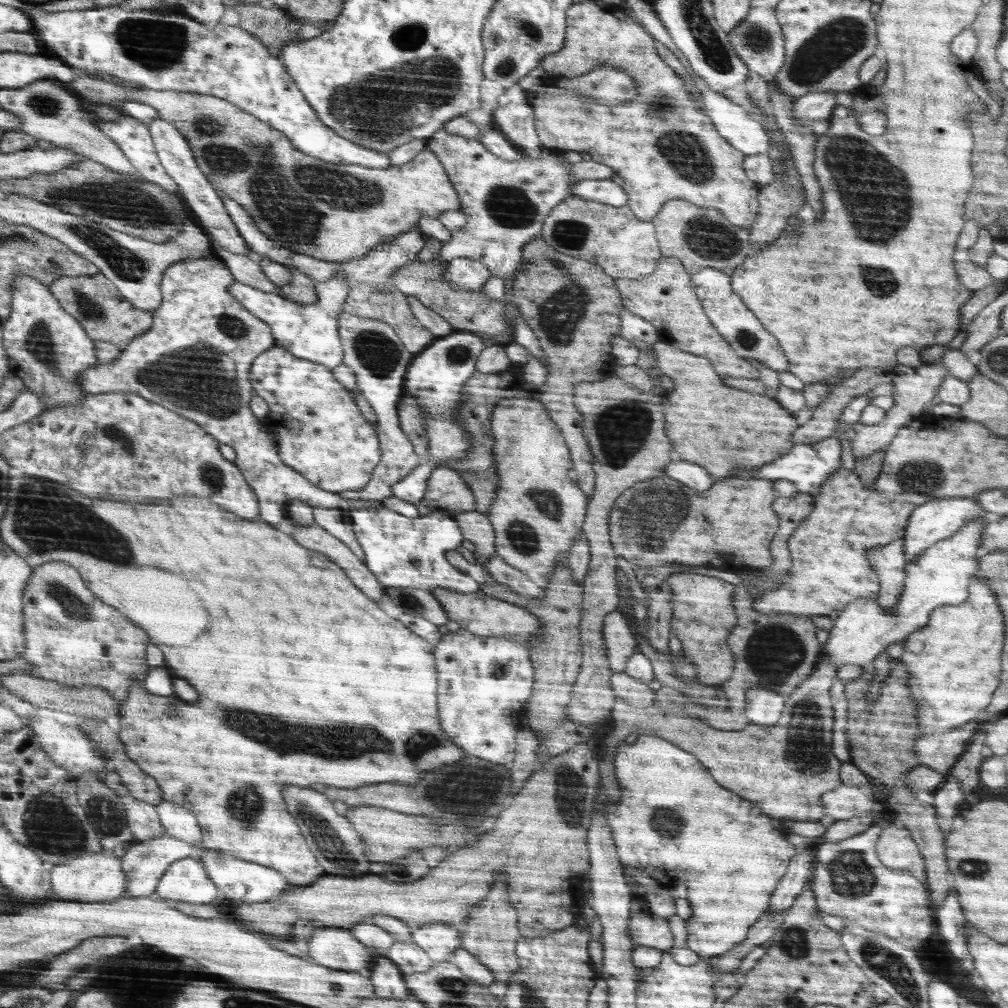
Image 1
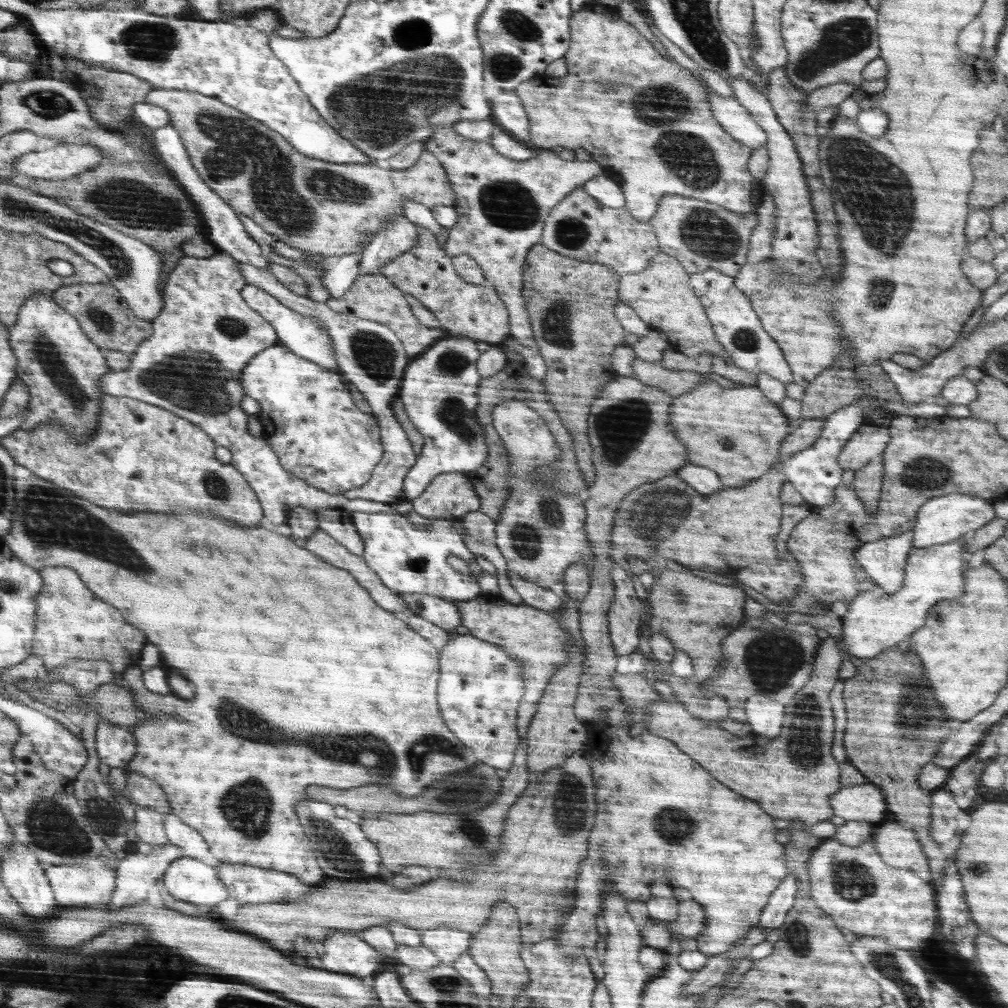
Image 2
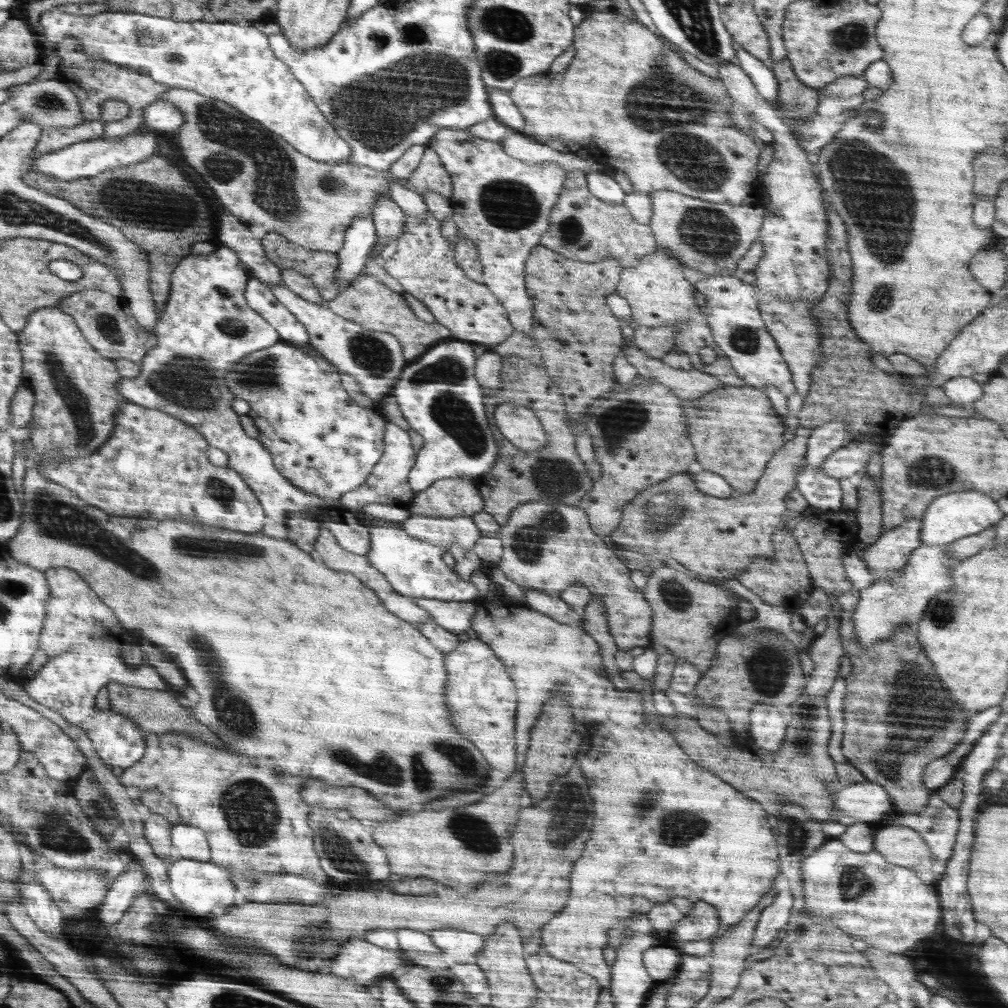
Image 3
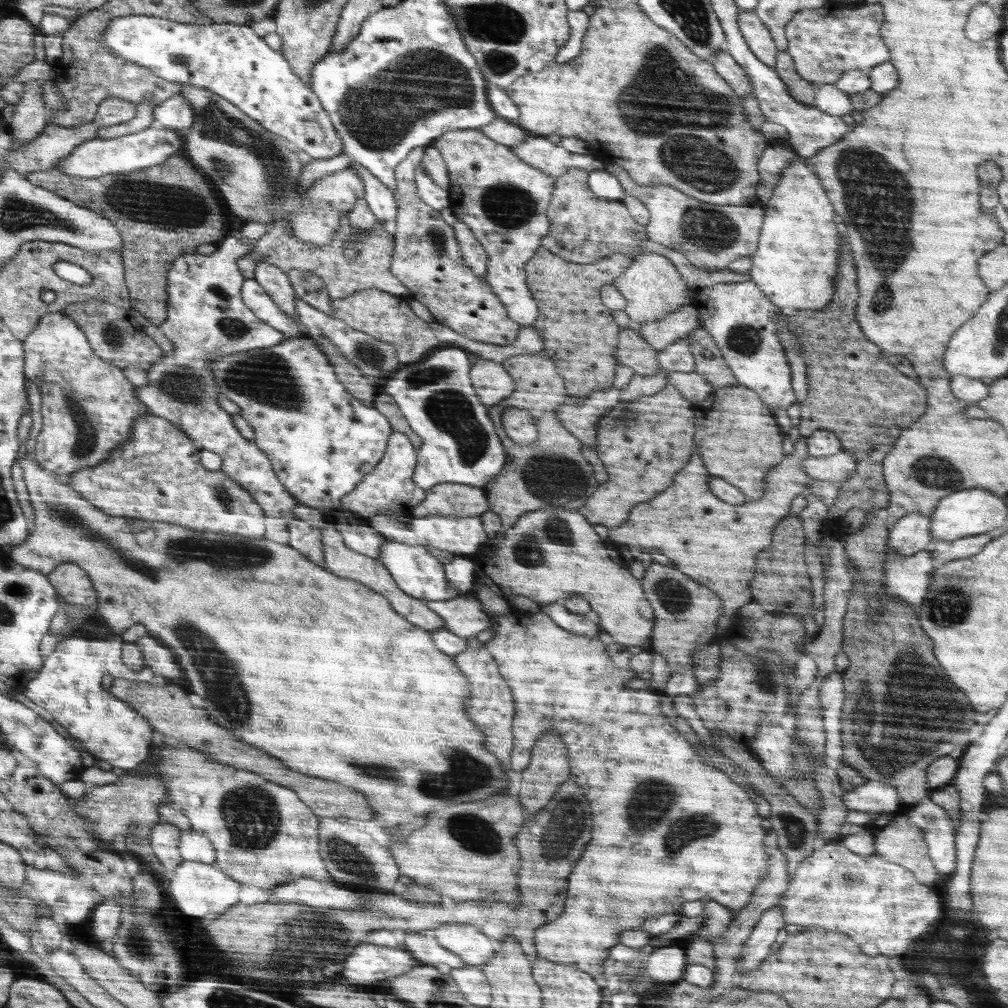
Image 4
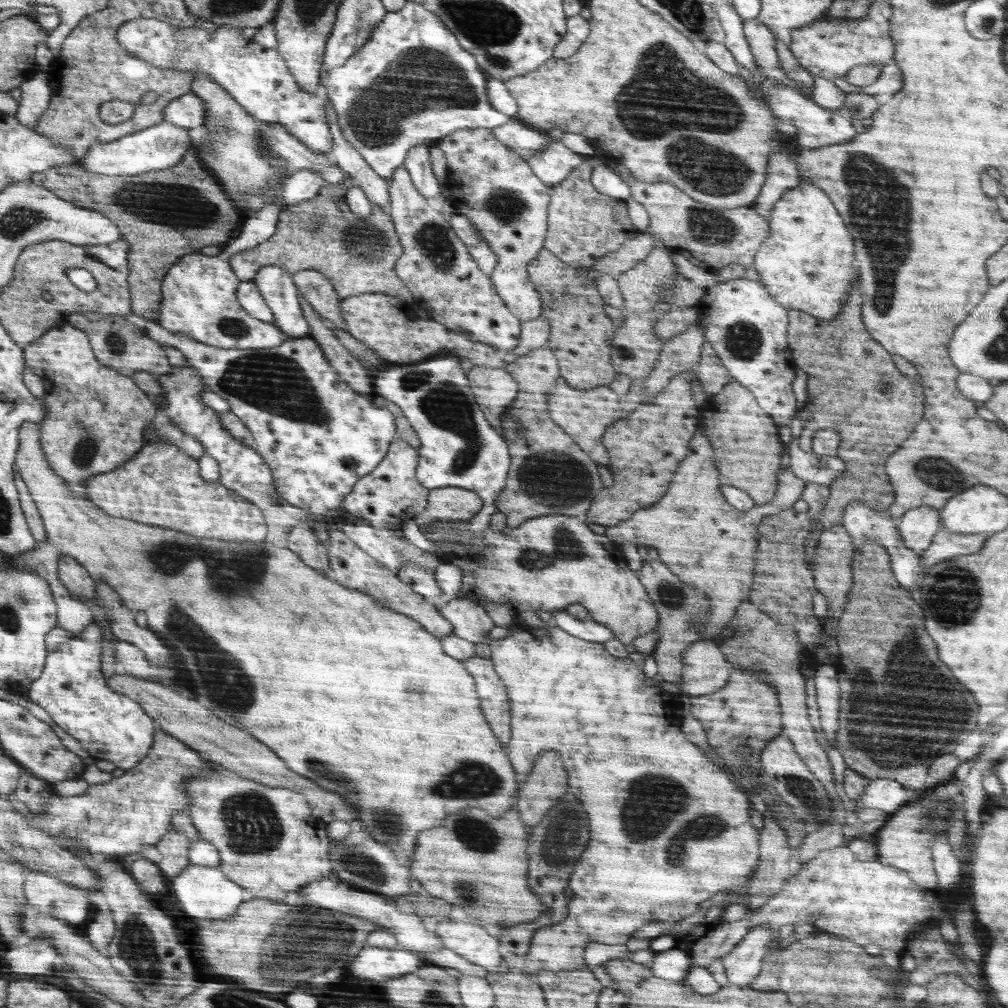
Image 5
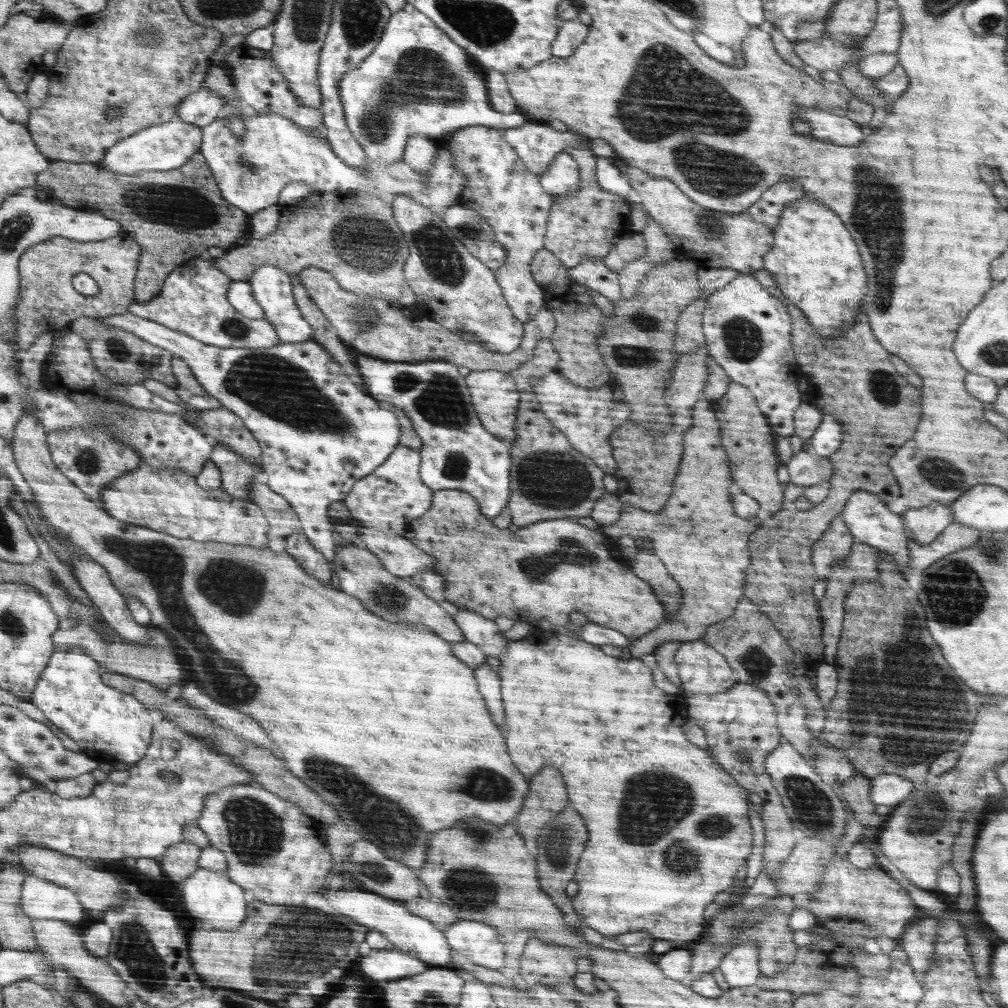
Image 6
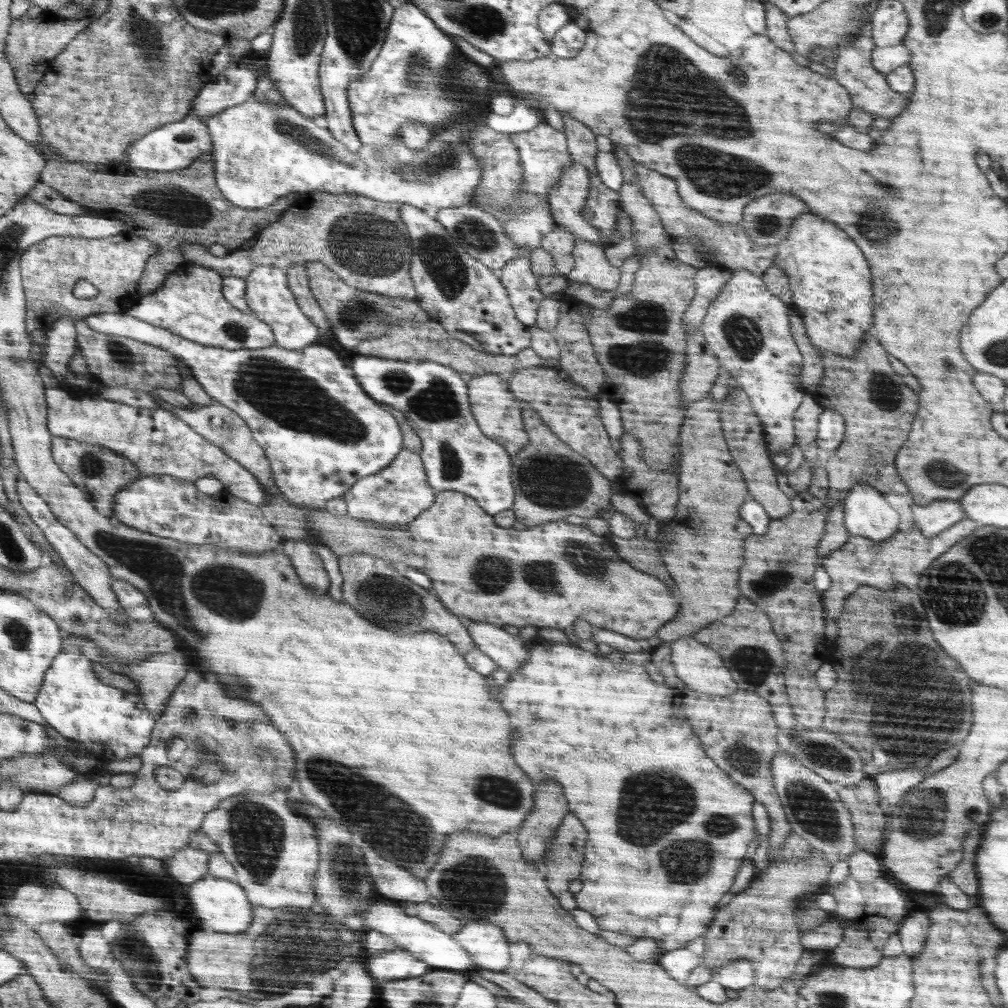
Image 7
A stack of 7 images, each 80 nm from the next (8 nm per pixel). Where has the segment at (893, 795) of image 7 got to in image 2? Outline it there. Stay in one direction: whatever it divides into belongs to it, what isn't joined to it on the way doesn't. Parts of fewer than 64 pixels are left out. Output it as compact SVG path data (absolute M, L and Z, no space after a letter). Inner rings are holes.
M872 782L840 787L829 796L836 816L846 821L868 821L878 825L887 819L887 802L881 789Z

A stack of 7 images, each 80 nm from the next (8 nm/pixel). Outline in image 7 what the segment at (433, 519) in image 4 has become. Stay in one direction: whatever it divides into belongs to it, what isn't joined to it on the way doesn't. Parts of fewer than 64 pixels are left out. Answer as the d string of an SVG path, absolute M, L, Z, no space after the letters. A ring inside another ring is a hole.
M356 356L356 358L352 360L352 370L356 370L356 378L359 379L359 382L362 384L364 390L368 390L368 395L371 395L371 397L379 403L384 402L384 404L394 406L396 410L402 411L406 415L406 418L410 421L414 432L421 438L423 445L419 455L423 459L423 465L426 469L428 484L430 484L430 487L434 488L436 493L455 491L466 494L466 496L474 498L476 503L478 503L478 506L482 508L482 511L484 511L484 513L490 514L492 517L502 512L502 510L512 509L512 506L515 504L515 488L514 484L511 482L512 474L514 473L512 456L508 454L507 450L501 444L498 444L491 438L488 438L479 427L479 423L476 422L475 415L473 415L471 411L471 401L468 396L467 382L460 377L460 373L457 370L432 361L394 362L394 360L386 360L386 358L370 358L370 356Z

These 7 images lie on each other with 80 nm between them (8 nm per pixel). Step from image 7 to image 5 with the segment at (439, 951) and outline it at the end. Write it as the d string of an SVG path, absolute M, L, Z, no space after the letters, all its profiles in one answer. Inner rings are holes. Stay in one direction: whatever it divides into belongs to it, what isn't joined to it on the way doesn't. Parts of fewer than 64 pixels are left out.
M324 880L324 882L309 882L307 886L300 889L300 892L296 893L296 896L302 898L302 900L306 900L306 902L314 902L316 907L320 906L320 908L327 908L359 916L364 920L378 923L381 928L386 928L386 930L390 930L392 934L396 935L402 949L419 952L422 959L429 958L430 954L438 949L443 949L439 936L424 927L420 915L402 912L396 908L395 902L388 902L388 898L384 898L384 896L370 894L370 892L350 890L348 886L344 886L344 884L334 884L334 882L330 882L330 880Z

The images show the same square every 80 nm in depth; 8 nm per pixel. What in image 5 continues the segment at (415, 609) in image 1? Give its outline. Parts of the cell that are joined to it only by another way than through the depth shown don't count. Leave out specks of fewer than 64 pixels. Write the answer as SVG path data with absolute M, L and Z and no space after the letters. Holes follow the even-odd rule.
M457 597L438 607L444 618L455 626L455 636L473 643L488 642L489 632L495 627L484 606L477 601Z

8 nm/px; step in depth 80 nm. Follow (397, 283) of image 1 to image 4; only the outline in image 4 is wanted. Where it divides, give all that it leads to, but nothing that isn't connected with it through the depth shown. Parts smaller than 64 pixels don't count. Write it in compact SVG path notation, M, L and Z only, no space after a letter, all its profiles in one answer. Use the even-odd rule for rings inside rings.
M418 146L395 169L396 202L399 212L396 220L396 262L391 262L392 274L412 290L410 298L418 300L434 315L434 320L466 338L493 345L513 343L522 326L507 314L507 309L484 278L478 278L464 262L458 239L440 212L430 207L418 195L415 173L424 159L425 148Z

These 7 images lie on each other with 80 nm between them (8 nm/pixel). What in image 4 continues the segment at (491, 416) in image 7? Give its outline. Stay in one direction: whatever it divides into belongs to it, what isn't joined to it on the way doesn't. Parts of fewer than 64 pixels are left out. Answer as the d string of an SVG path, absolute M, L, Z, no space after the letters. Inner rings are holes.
M479 358L471 365L473 386L486 408L515 392L515 381L499 362Z

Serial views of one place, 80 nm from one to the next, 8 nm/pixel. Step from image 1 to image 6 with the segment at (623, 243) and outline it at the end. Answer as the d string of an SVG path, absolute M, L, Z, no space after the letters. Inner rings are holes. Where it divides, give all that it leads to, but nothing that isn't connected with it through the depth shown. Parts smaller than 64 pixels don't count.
M575 130L570 131L582 140L580 147L570 147L564 150L578 163L579 189L573 195L554 198L544 241L545 248L560 258L568 270L580 264L585 258L603 259L619 240L630 237L633 233L629 221L631 209L626 198L604 190L593 181L597 157L592 150L591 140Z

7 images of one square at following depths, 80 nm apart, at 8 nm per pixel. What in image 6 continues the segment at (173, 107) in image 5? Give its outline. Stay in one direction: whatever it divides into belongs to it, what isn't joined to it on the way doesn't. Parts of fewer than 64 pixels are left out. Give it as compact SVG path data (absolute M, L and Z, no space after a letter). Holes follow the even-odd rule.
M200 89L179 102L175 116L184 122L203 128L220 117L226 105L225 96L208 89Z

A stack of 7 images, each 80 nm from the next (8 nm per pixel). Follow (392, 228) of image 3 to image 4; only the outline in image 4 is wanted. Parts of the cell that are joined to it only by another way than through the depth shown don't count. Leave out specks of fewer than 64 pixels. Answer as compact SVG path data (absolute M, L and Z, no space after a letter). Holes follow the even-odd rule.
M351 162L347 168L354 169L364 182L365 200L368 208L376 215L379 222L388 222L397 217L399 204L393 192L380 179L376 178L367 168L357 162Z

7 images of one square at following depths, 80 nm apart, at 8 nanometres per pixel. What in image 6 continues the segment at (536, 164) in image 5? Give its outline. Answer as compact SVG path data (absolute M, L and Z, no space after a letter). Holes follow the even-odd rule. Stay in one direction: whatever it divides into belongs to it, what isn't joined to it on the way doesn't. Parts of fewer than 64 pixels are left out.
M560 152L539 176L545 191L554 198L573 195L579 189L579 166L570 154Z

